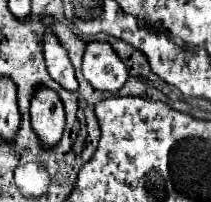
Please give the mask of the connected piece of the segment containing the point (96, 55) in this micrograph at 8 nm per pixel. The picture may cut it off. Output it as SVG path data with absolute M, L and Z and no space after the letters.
M90 42L82 60L84 78L104 92L118 92L128 80L126 64L118 58L108 42Z

